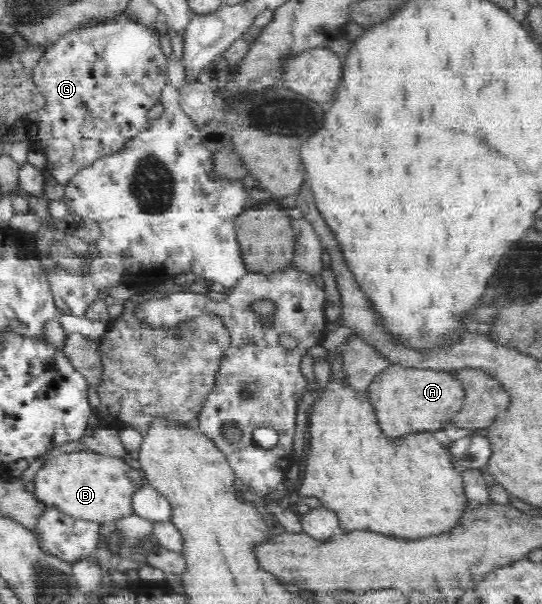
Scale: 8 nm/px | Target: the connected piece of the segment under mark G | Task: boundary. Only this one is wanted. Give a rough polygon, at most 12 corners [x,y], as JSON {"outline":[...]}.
{"outline":[[123,16],[58,37],[24,120],[63,186],[150,125],[170,83]]}

